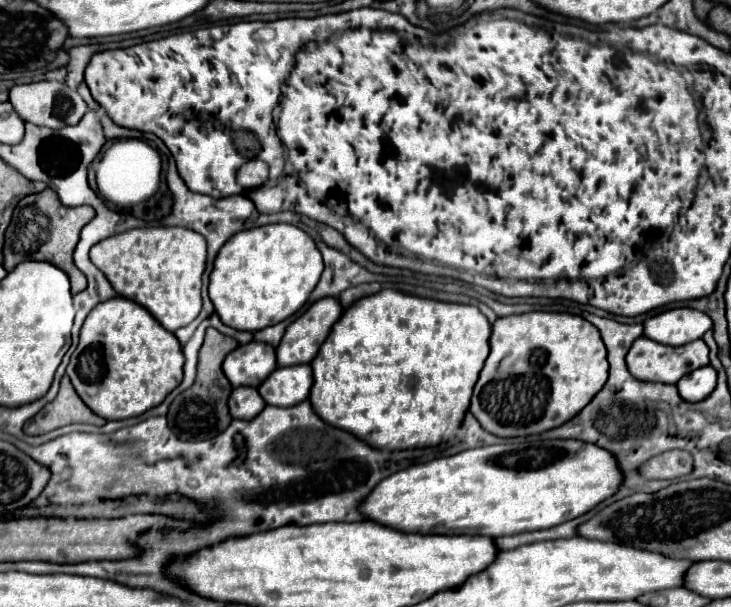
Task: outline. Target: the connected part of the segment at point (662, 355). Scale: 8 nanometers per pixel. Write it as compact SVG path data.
M640 336L630 346L630 352L626 354L626 364L628 364L630 374L636 376L638 380L676 384L684 374L708 364L708 346L704 340L694 340L692 344L672 348L672 346L664 346L664 344L658 344L654 340L648 340L646 336Z

